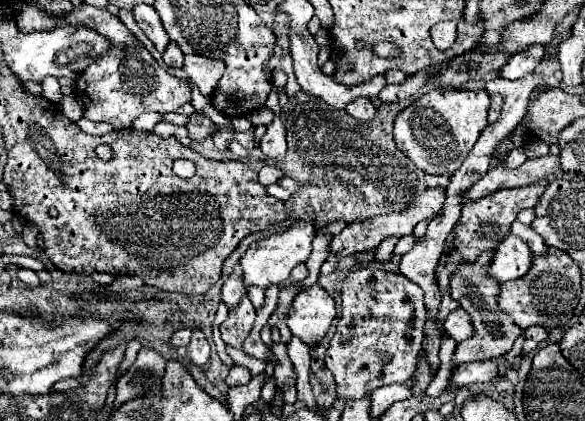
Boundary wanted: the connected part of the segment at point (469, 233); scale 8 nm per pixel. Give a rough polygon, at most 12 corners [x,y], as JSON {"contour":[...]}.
{"contour":[[546,184],[498,190],[462,206],[436,266],[438,320],[460,308],[450,278],[498,248]]}

